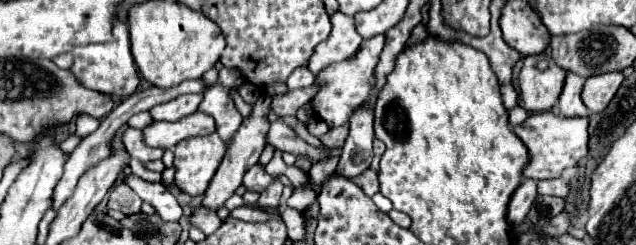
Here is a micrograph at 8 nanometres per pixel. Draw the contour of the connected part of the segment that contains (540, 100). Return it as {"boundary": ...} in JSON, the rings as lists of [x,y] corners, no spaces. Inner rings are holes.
{"boundary":[[[546,53],[542,55],[532,55],[532,57],[522,57],[520,59],[520,73],[516,77],[518,85],[518,95],[520,95],[520,105],[526,111],[550,111],[564,87],[566,71],[558,69],[554,65],[552,57]],[[538,61],[546,61],[546,69],[538,69]]]}

